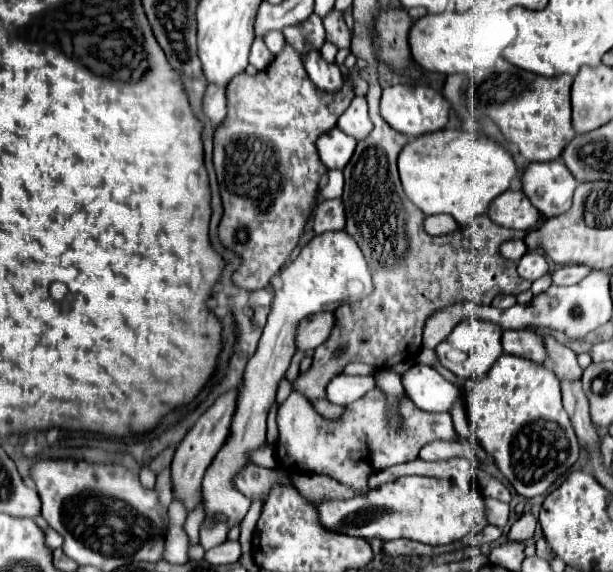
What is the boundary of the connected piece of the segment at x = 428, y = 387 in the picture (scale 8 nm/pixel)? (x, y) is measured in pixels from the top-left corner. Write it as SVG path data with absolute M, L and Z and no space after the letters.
M425 364L411 366L403 376L401 384L405 394L427 412L449 412L459 390L451 382L447 382L435 368Z

